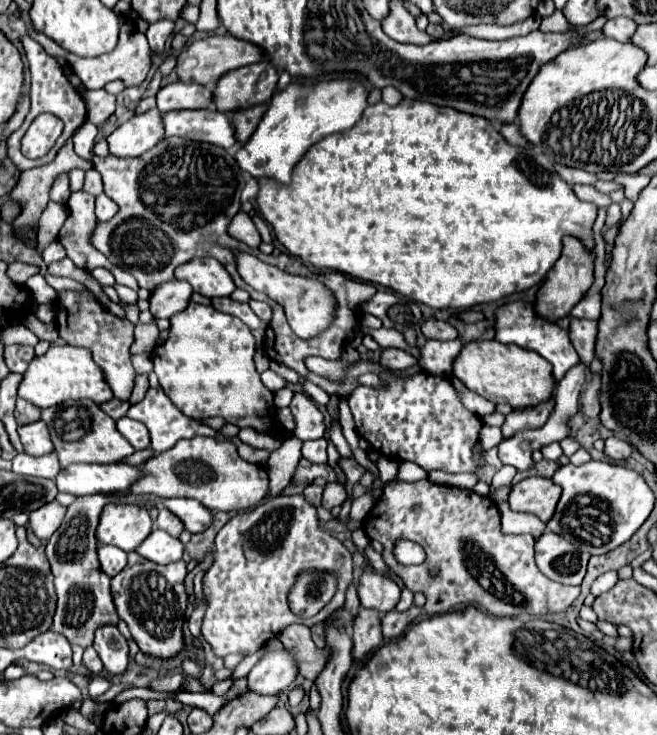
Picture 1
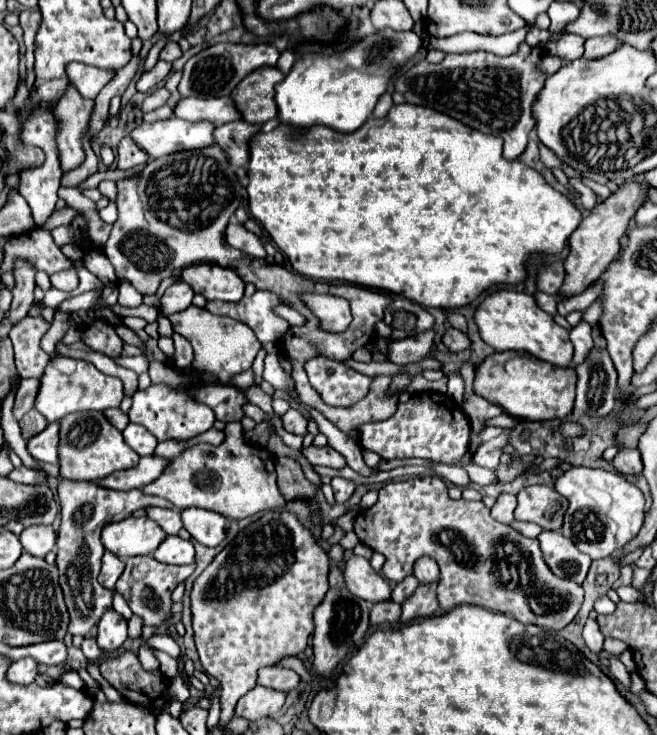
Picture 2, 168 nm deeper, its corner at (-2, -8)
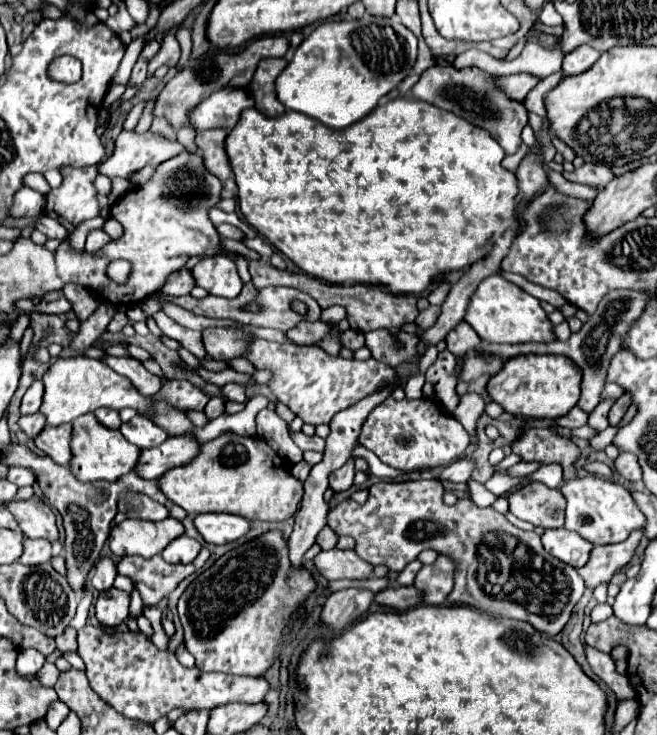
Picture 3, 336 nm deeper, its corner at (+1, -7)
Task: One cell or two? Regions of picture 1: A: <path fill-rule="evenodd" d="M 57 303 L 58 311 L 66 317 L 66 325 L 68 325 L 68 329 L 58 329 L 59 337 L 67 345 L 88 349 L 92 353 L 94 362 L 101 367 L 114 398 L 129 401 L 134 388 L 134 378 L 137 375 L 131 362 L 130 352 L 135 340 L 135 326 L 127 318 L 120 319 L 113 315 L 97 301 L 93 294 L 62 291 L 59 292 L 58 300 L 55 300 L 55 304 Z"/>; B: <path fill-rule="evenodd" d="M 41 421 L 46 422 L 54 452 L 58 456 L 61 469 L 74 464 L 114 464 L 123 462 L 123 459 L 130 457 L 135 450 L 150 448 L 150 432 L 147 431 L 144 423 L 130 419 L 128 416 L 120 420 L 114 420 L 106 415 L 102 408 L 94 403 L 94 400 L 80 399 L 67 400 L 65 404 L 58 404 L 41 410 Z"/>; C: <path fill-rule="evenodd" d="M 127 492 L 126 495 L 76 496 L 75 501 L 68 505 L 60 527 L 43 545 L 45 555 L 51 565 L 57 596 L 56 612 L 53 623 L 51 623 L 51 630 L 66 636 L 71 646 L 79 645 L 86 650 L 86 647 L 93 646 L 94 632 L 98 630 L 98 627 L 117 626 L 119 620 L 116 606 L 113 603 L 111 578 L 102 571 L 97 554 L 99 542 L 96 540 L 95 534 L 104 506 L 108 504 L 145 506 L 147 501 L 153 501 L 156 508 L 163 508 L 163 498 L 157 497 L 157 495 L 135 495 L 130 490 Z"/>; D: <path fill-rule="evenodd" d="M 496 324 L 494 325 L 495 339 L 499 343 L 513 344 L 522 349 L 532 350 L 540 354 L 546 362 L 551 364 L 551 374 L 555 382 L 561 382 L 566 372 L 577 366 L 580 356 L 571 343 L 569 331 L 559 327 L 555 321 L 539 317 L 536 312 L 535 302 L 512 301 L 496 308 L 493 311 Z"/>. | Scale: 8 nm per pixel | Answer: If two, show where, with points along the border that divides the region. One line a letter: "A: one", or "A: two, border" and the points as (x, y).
A: one
B: two, border (116, 421), (115, 427), (118, 432), (135, 449)
C: one
D: one

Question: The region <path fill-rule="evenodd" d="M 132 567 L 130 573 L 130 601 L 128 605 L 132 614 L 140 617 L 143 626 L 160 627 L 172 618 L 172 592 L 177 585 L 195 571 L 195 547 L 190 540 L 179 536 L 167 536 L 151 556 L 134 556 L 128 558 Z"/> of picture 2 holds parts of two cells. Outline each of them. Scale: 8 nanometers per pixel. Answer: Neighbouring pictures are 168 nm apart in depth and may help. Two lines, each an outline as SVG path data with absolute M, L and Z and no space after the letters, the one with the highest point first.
M167 536L151 557L168 565L195 564L195 547L190 540L186 541L179 536Z
M134 556L128 558L128 564L132 567L130 573L130 601L128 605L132 614L140 617L143 626L160 627L172 618L172 592L177 585L184 581L188 576L195 571L195 564L188 565L168 565L156 561L154 557Z

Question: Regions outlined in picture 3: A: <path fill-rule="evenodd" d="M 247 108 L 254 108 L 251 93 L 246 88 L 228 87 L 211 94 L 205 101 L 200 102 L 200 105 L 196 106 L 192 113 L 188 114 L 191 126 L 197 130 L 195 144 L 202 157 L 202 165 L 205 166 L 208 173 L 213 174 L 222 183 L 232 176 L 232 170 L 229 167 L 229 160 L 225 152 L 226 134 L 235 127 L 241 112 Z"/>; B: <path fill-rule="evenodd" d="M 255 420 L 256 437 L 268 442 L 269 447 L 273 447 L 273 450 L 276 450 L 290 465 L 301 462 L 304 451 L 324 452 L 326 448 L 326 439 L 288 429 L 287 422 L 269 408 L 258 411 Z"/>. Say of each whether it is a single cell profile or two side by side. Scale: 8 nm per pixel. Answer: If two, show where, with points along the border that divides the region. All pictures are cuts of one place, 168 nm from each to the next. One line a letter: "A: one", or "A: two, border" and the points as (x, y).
A: two, border (197, 131), (211, 128), (222, 128), (227, 131)
B: two, border (289, 429), (291, 439), (303, 451)

